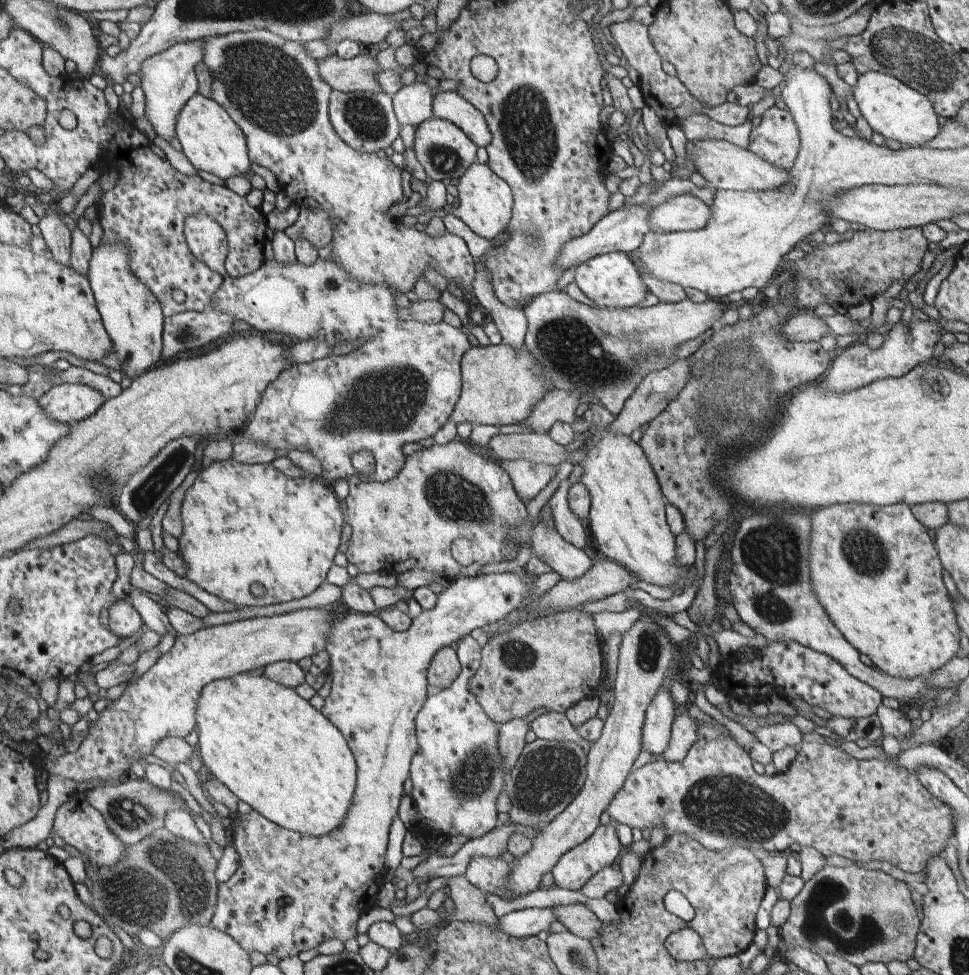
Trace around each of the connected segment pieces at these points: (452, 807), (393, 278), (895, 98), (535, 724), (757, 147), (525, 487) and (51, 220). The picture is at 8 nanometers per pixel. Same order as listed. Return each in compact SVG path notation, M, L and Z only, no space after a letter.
M471 635L458 640L457 657L461 662L461 674L450 688L428 697L425 706L417 716L418 754L412 760L410 778L413 782L411 797L418 810L418 823L413 829L420 836L438 832L440 836L463 835L477 839L496 826L496 798L504 788L502 762L505 757L500 750L501 728L484 710L471 691L471 681L481 668L481 647Z
M254 29L253 31L244 33L242 31L236 31L228 33L227 35L209 37L206 39L204 63L208 66L210 74L212 74L211 98L216 100L227 110L229 115L233 117L241 127L242 132L245 133L245 136L248 138L250 160L259 166L270 170L276 176L281 191L284 192L286 196L289 196L291 202L296 204L298 208L323 210L334 219L333 240L331 243L333 249L332 254L329 256L329 259L333 260L334 264L341 265L342 268L346 269L347 273L350 273L350 276L364 282L364 284L386 284L386 286L396 288L399 293L406 293L413 290L417 284L417 280L421 278L420 274L424 272L424 268L426 268L426 266L432 266L440 276L446 279L448 284L456 283L462 288L464 294L462 299L465 303L478 303L473 292L474 279L477 276L476 259L468 251L468 246L462 237L452 234L447 230L442 236L432 237L424 232L422 226L406 226L401 224L396 217L389 216L386 213L391 206L394 205L394 202L405 202L407 200L407 197L404 196L404 188L402 188L400 170L390 162L390 157L380 158L376 154L358 152L357 149L353 149L338 136L329 117L329 99L332 98L333 88L330 88L329 83L321 75L320 62L314 60L314 58L304 50L304 46L302 46L301 42L291 41L286 38L278 38L276 34L272 33L271 29Z
M880 71L865 72L859 75L852 93L866 122L885 139L896 140L904 146L922 147L936 138L941 129L932 101L894 76Z
M550 711L536 717L530 725L538 739L568 741L582 744L584 739L570 724L566 713Z
M776 105L767 109L761 116L760 124L752 128L752 132L750 132L748 149L756 156L761 156L764 160L769 161L776 168L790 172L794 168L794 163L801 149L800 132L798 132L798 126L790 112L776 107Z
M524 459L500 460L500 464L509 473L513 487L526 505L556 476L558 470L558 467L553 465Z
M55 201L51 206L47 206L46 215L37 225L54 260L71 266L71 232L62 220L63 216Z

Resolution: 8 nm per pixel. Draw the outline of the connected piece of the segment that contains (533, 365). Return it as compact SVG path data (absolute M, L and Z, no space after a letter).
M504 343L471 346L462 359L462 376L464 377L464 386L462 387L461 400L454 407L453 414L449 419L456 425L464 422L468 422L474 427L479 424L499 427L504 424L522 424L529 418L533 408L545 398L546 392L553 388L548 384L542 366L536 362L536 358L530 354L530 350L526 350L525 346L522 349L510 348L510 345Z

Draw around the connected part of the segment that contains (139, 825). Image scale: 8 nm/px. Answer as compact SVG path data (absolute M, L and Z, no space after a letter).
M130 775L123 782L105 787L94 787L84 793L89 803L102 813L109 828L124 844L136 844L166 824L166 814L177 808L187 809L186 800L174 790L162 790L147 780Z

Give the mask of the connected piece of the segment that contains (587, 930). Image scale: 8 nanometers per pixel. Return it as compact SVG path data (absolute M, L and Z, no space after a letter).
M580 902L568 906L555 906L554 914L556 920L562 922L570 932L589 941L598 939L604 928L602 920Z

